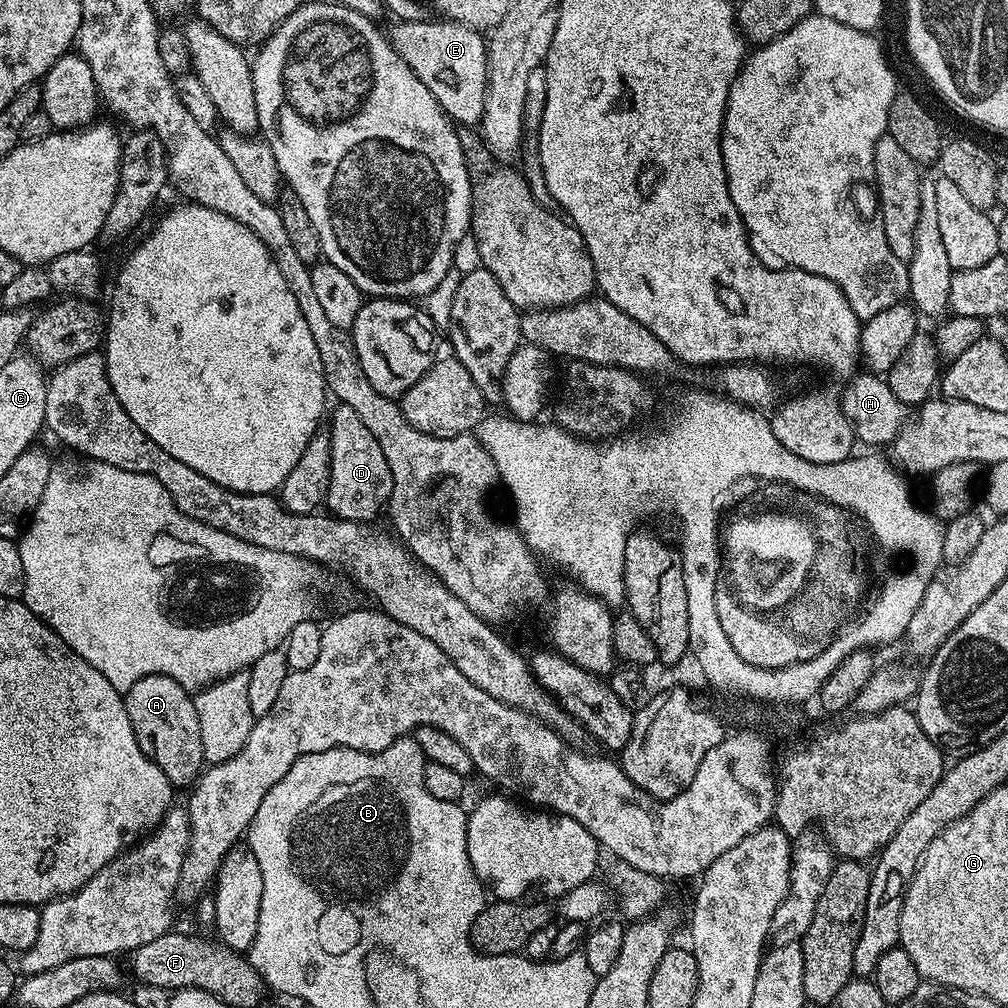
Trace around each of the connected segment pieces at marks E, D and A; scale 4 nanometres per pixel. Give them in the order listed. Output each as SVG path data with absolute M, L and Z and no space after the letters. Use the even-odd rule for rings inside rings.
M443 18L401 20L393 23L390 39L392 49L403 58L406 66L434 94L449 120L460 126L479 125L484 113L488 89L488 46L477 29Z
M342 403L331 409L326 431L330 438L330 486L326 497L326 508L339 520L372 522L376 515L385 511L392 493L392 475L382 454L382 446L352 407ZM332 416L332 421L331 420Z
M159 672L146 678L138 678L138 682L134 682L134 686L123 693L123 698L134 738L138 738L138 746L156 763L158 770L166 774L173 789L187 789L195 785L205 771L206 761L193 693L174 682L174 678L163 676Z

